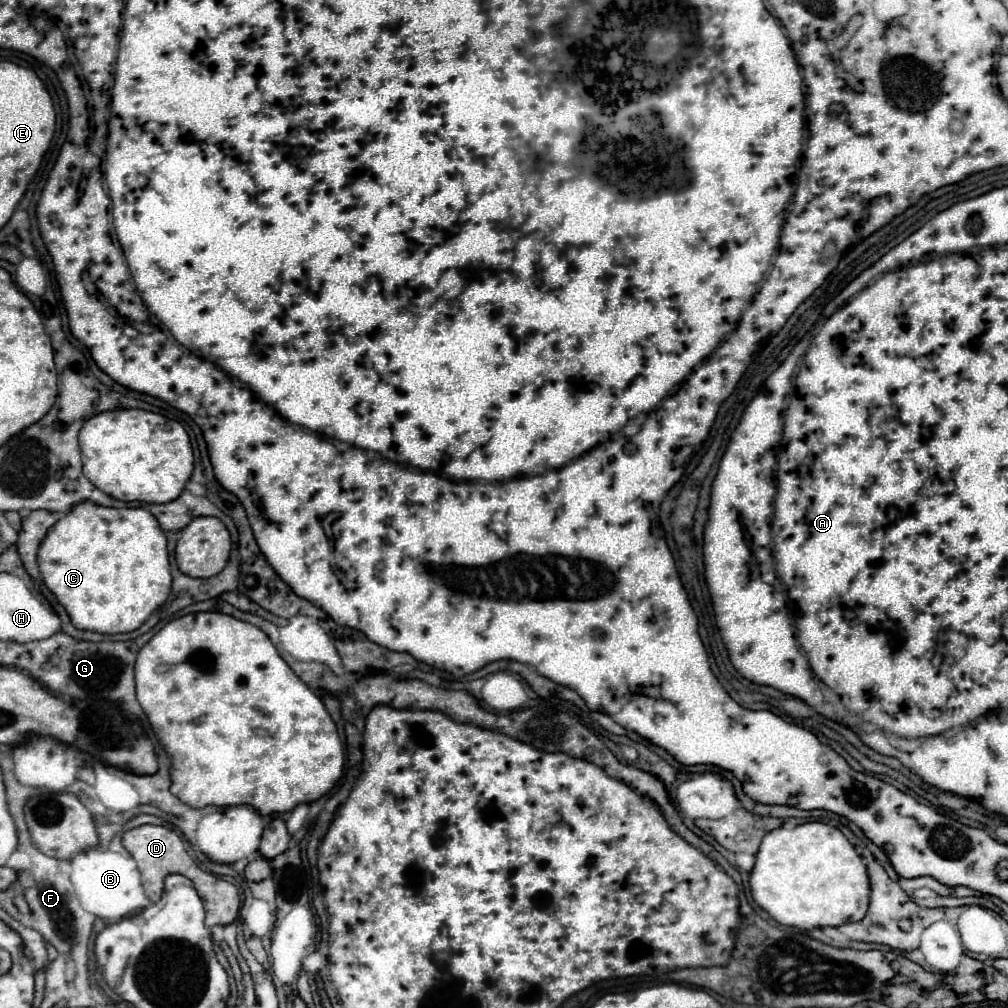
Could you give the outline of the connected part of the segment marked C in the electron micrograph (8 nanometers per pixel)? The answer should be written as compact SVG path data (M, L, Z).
M94 502L76 504L48 530L38 550L38 568L44 584L70 614L72 624L100 634L122 634L140 628L168 598L172 584L166 536L156 518L144 508L106 508Z

